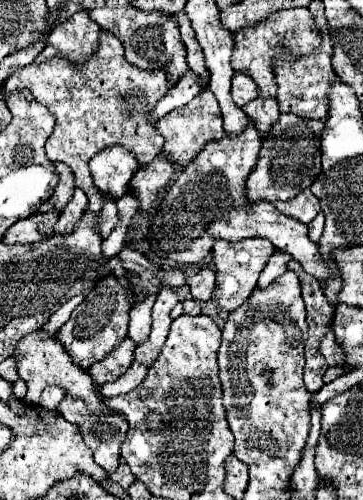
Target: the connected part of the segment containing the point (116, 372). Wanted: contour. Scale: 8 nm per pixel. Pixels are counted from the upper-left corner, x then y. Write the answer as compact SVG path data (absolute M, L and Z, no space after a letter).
M127 336L109 352L109 356L95 362L89 368L89 374L95 380L95 384L101 386L105 382L117 380L117 376L121 376L133 362L133 350L135 350L135 342Z

